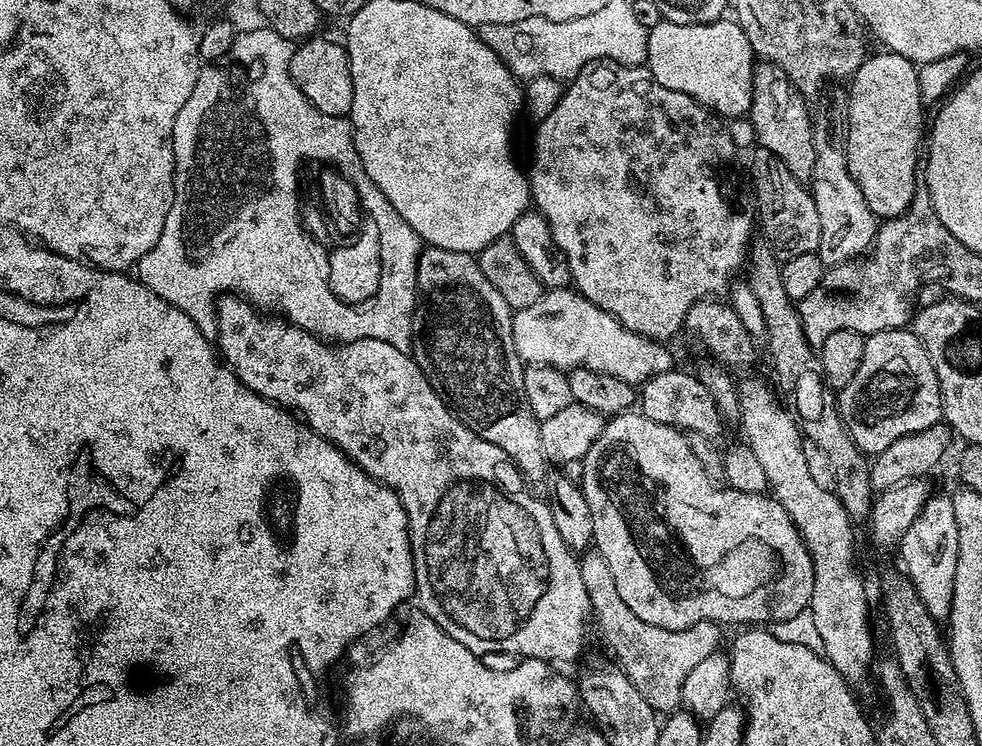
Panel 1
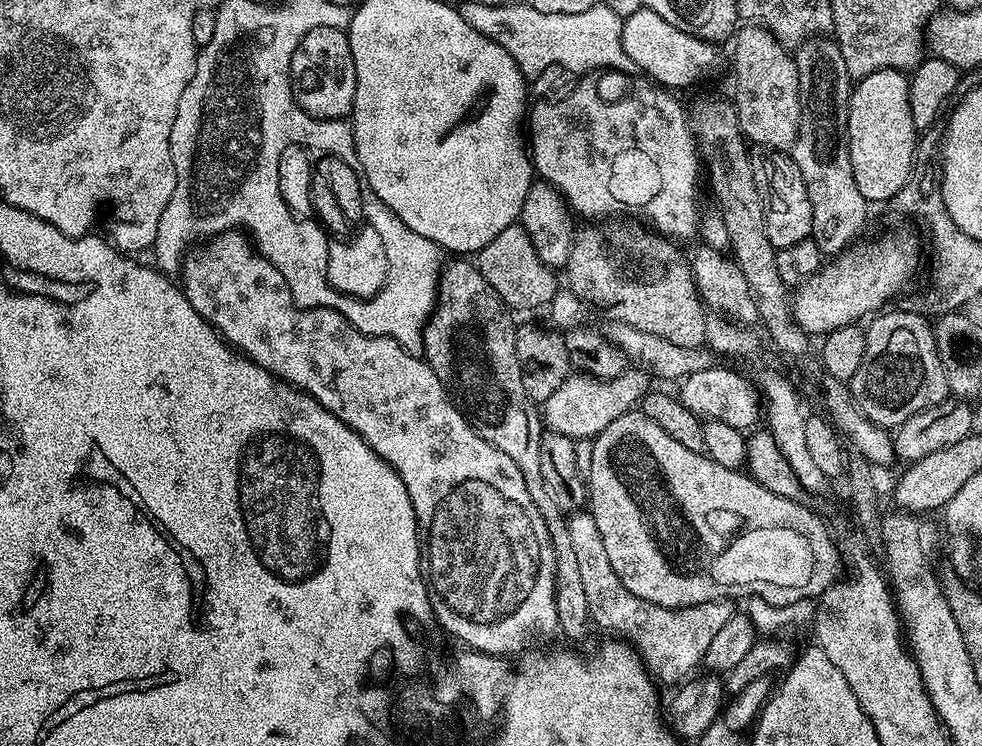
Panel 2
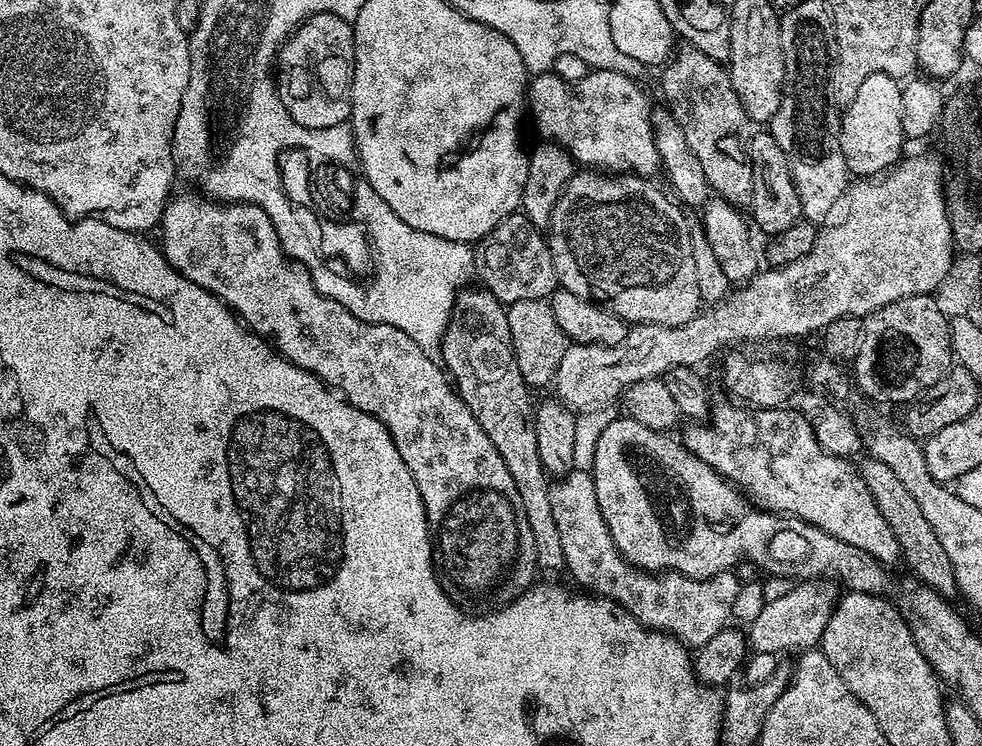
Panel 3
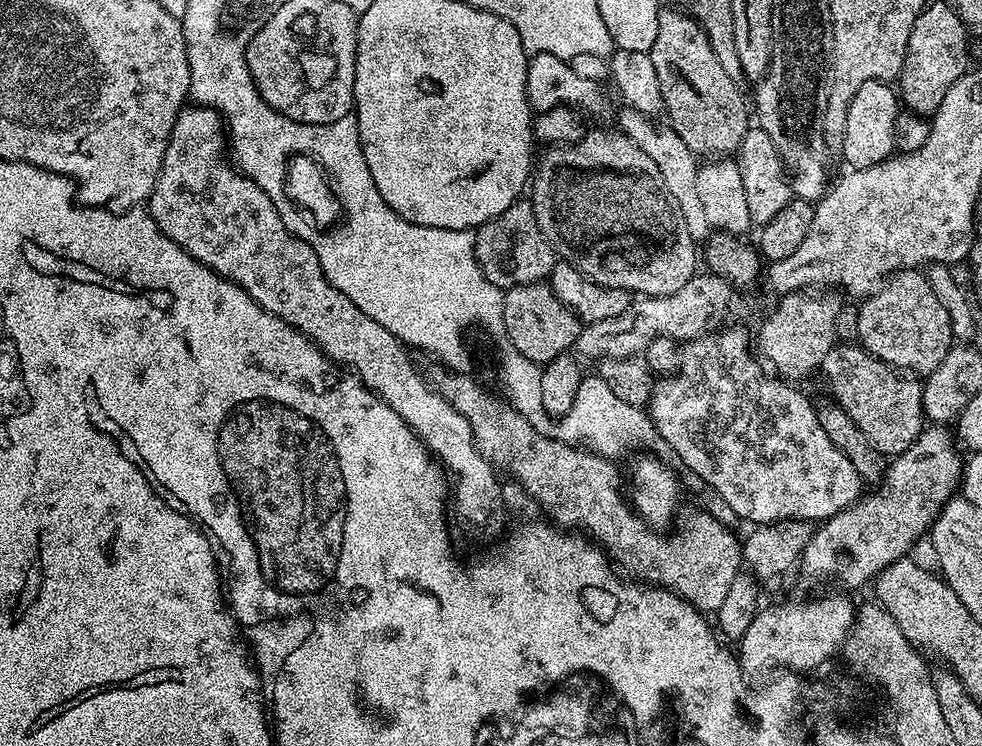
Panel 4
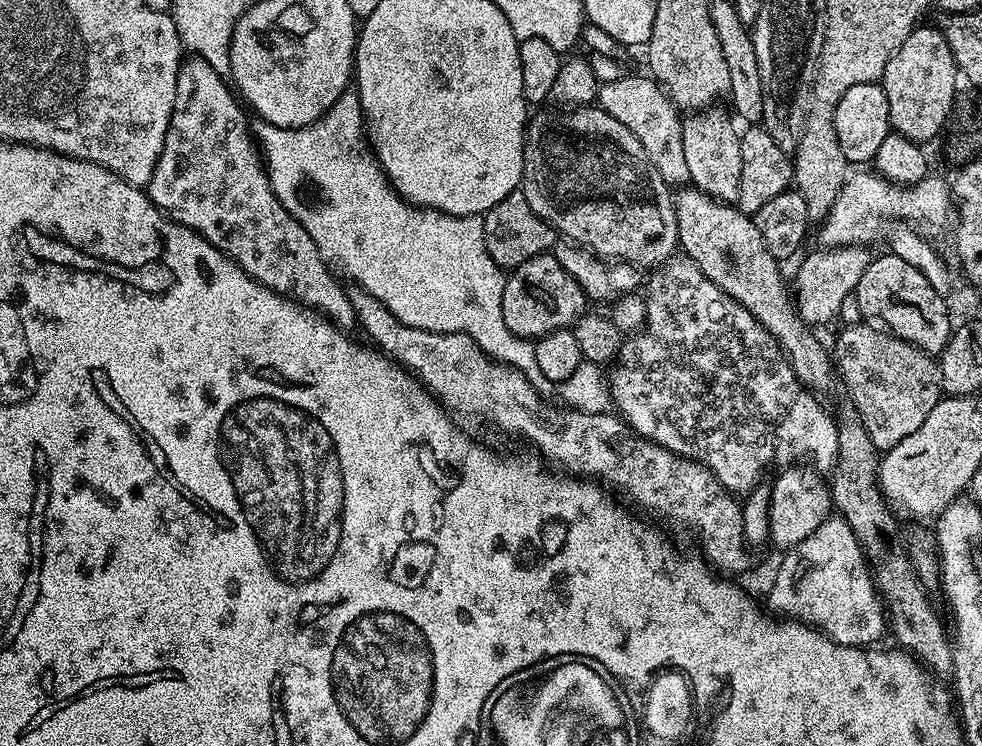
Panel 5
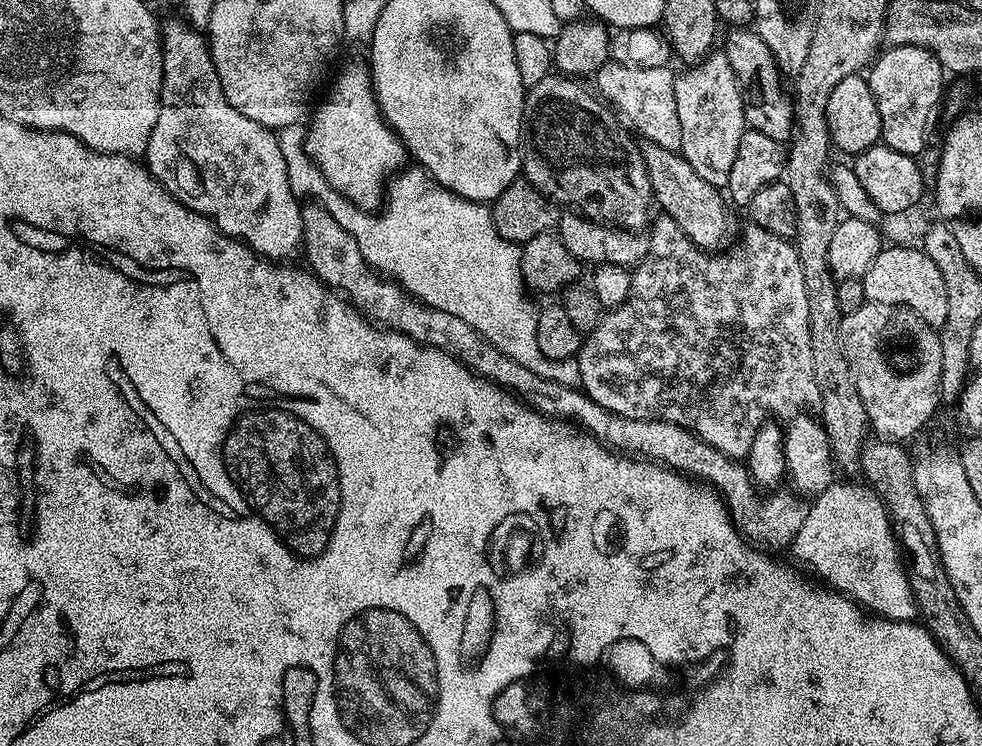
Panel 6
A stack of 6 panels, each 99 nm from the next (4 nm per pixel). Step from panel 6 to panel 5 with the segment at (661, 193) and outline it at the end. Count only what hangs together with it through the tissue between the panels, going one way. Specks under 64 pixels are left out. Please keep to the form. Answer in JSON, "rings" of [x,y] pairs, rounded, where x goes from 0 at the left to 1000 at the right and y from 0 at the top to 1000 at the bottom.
{"rings":[[[707,249],[691,253],[685,269],[693,336],[712,357],[717,371],[743,394],[754,409],[760,410],[768,426],[776,432],[824,525],[835,534],[845,529],[847,519],[853,515],[848,479],[804,406],[803,385],[801,389],[794,371],[794,351],[781,334],[769,294],[756,287],[748,275],[729,269]]]}

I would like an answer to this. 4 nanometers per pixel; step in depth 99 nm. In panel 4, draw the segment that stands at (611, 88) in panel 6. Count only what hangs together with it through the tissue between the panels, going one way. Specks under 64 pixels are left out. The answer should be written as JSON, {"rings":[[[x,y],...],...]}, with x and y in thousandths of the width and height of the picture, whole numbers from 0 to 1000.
{"rings":[[[635,142],[632,146],[631,166],[629,166],[630,176],[634,177],[636,182],[641,182],[654,202],[665,213],[670,231],[674,235],[675,244],[678,245],[678,252],[682,260],[686,261],[686,268],[690,271],[696,296],[699,298],[699,306],[705,322],[710,327],[720,323],[725,304],[721,291],[719,291],[716,272],[712,268],[710,249],[712,221],[709,206],[701,200],[699,190],[695,190],[695,185],[690,185],[690,180],[682,169],[671,172],[664,162],[667,160],[661,158],[649,145]]]}

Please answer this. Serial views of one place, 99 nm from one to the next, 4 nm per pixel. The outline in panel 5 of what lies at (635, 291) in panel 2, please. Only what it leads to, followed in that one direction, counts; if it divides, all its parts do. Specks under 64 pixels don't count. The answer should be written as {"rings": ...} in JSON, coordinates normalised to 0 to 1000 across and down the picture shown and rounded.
{"rings":[[[610,142],[566,149],[570,150],[550,150],[547,155],[545,151],[536,168],[532,255],[540,282],[575,323],[598,332],[620,351],[646,354],[653,362],[679,354],[689,342],[691,328],[686,257],[667,227],[658,201],[654,201],[654,190]]]}

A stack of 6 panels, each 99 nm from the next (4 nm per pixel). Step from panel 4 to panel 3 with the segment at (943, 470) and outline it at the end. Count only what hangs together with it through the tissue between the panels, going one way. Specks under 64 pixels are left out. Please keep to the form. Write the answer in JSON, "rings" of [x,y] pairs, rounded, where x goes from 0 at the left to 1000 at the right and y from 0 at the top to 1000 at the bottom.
{"rings":[[[823,775],[820,783],[811,783],[803,794],[798,794],[795,799],[790,799],[783,803],[776,812],[776,823],[772,823],[772,828],[768,828],[768,834],[761,843],[760,857],[764,865],[765,873],[770,874],[786,874],[789,869],[800,869],[807,874],[810,869],[814,871],[827,871],[835,862],[835,857],[839,854],[841,845],[841,834],[845,828],[845,823],[851,815],[853,803],[852,784],[843,775]]]}

